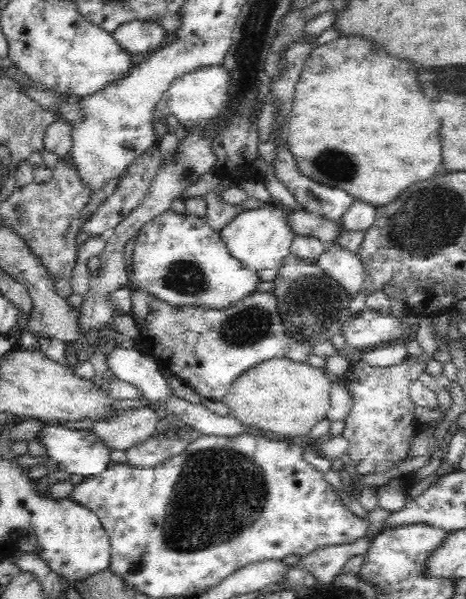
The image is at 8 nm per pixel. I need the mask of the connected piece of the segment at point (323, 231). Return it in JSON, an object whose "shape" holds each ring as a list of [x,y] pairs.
{"shape":[[[304,210],[289,213],[289,226],[295,235],[310,235],[320,239],[325,245],[333,245],[339,234],[340,225],[322,216]]]}

